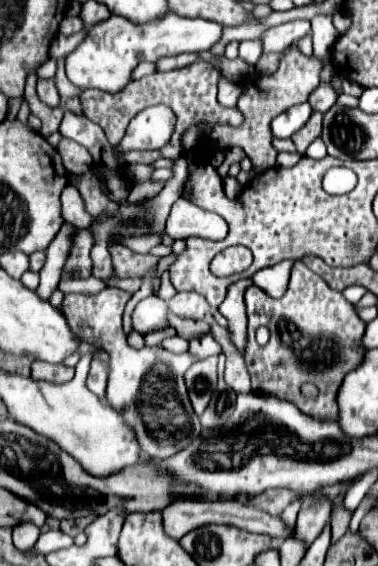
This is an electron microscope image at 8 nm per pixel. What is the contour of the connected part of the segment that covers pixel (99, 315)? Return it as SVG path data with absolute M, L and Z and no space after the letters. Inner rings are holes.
M104 288L96 296L68 294L64 298L64 316L80 344L92 344L94 348L104 348L110 354L106 390L108 404L136 432L142 452L156 460L166 460L176 452L184 450L202 432L200 420L198 416L194 416L184 386L184 372L196 362L196 358L188 352L172 354L160 346L142 350L130 348L122 330L122 314L128 300L130 294L120 288Z

